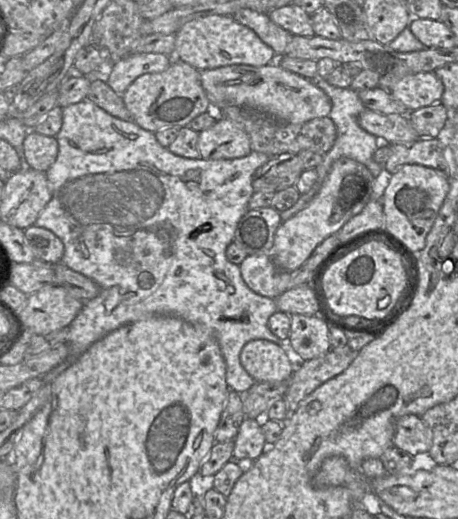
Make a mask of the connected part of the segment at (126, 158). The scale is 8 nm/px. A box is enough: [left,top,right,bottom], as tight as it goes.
[34,99,304,394]

